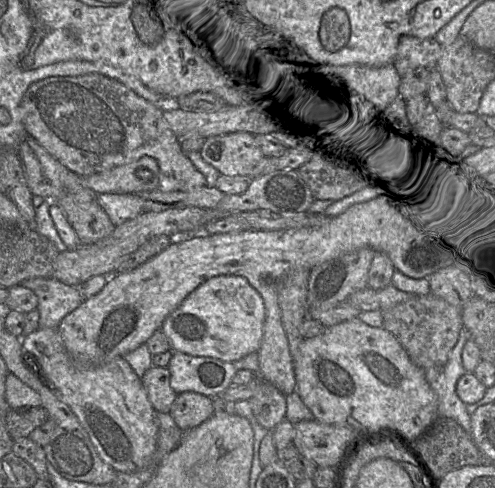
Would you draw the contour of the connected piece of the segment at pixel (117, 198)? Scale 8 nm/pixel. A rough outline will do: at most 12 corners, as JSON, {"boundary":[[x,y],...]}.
{"boundary":[[101,193],[97,202],[115,226],[144,212],[139,194]]}

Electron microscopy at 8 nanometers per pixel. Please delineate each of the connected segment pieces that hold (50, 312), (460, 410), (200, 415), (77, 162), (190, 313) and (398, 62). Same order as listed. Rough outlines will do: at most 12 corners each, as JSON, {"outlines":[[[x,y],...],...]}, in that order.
{"outlines":[[[55,278],[19,285],[38,296],[39,328],[57,328],[83,301],[78,287]],[[463,328],[446,364],[424,368],[437,397],[438,417],[471,435],[471,414],[456,392],[466,372]],[[176,396],[170,415],[183,432],[214,415],[213,399]],[[98,73],[28,87],[28,134],[81,177],[150,156],[207,186],[163,109]],[[220,275],[164,320],[172,351],[233,363],[259,351],[263,299]],[[401,36],[393,65],[400,77],[435,68],[442,52],[432,38]]]}

